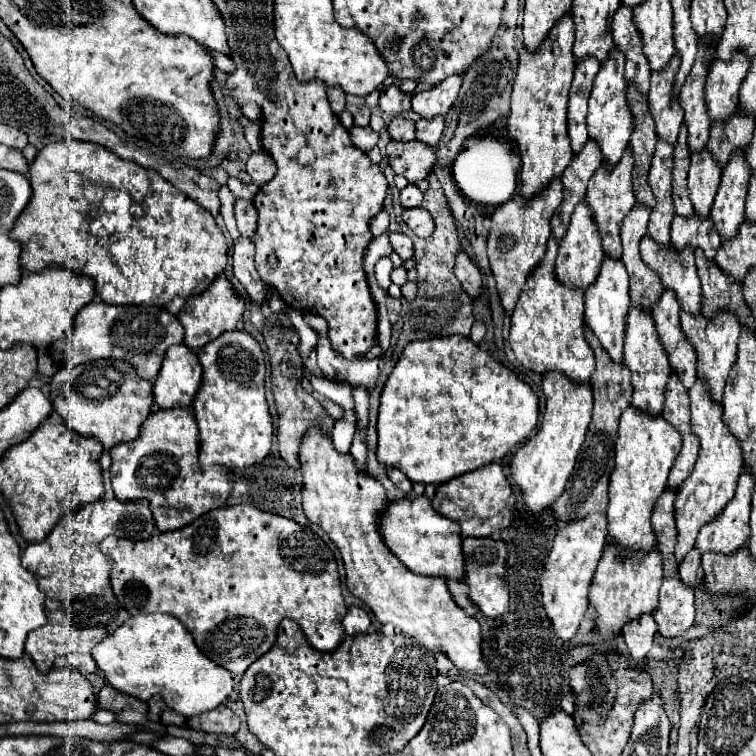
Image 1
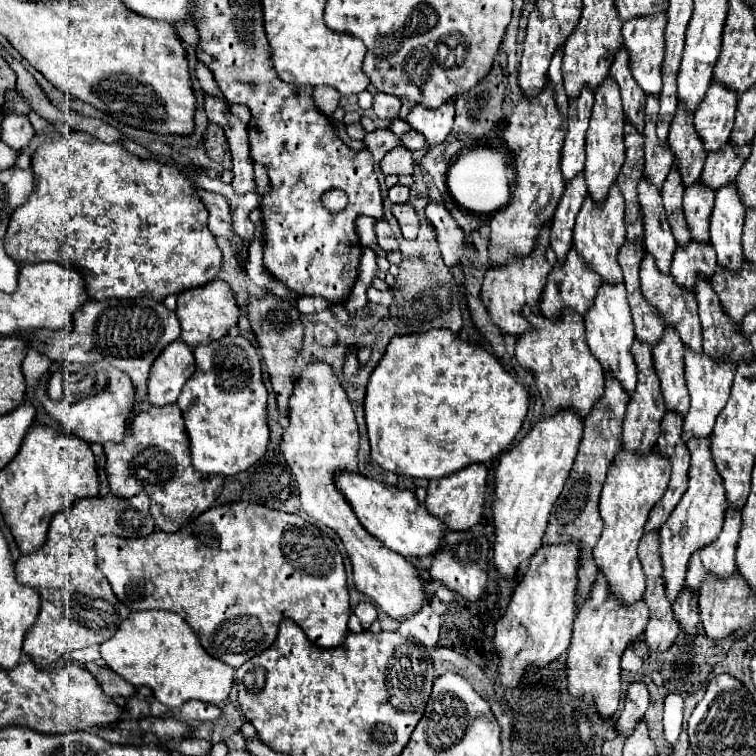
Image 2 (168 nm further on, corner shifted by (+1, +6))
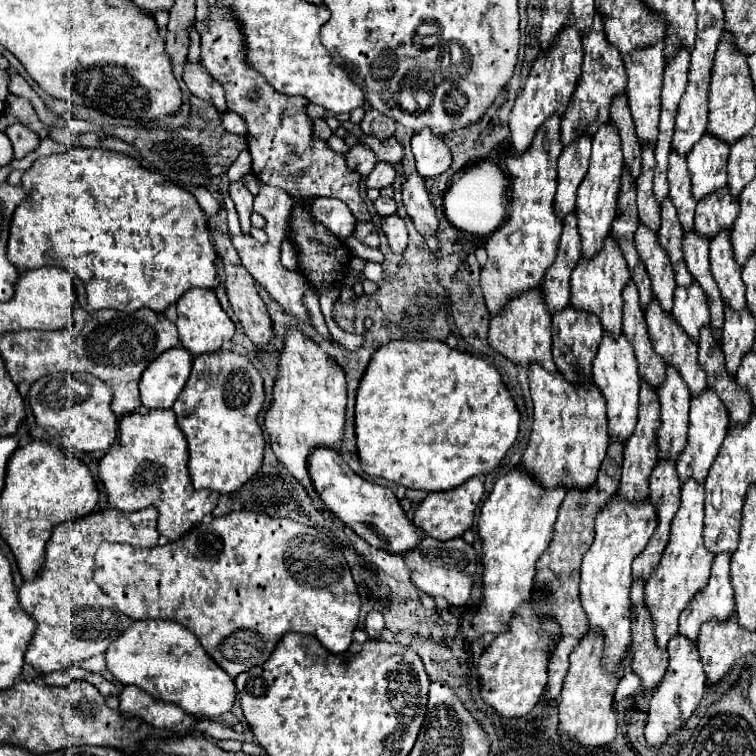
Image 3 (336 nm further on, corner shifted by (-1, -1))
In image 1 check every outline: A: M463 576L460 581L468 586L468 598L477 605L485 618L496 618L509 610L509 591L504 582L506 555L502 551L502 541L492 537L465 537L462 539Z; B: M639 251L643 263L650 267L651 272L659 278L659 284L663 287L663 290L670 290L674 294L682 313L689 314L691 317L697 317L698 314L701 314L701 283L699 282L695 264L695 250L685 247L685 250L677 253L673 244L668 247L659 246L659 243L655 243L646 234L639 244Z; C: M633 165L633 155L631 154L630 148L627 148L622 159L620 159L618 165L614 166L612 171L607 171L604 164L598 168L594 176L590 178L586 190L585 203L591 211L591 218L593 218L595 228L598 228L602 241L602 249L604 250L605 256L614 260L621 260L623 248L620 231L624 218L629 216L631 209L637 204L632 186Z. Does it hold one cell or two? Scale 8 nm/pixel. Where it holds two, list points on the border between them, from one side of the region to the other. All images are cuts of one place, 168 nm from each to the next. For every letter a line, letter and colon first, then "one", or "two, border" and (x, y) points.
A: one
B: one
C: one

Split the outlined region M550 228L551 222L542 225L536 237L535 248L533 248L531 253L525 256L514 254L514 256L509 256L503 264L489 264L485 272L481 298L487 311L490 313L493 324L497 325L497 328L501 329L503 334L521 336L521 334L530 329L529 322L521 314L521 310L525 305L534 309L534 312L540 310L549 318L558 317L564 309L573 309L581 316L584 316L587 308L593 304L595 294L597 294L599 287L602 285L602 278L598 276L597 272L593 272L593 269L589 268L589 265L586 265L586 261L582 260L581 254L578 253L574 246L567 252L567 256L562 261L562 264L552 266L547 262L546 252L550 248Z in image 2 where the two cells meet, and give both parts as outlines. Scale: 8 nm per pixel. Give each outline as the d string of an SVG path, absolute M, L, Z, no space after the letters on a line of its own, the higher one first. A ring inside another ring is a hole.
M551 222L542 225L535 241L535 248L525 256L509 256L503 264L489 264L481 289L483 304L489 311L493 324L504 334L521 336L530 329L529 322L521 314L525 305L540 310L540 299L547 283L552 265L547 262L546 252L550 248Z
M572 246L562 264L556 264L551 268L540 299L540 311L549 318L558 317L564 309L573 309L584 316L587 308L593 304L595 294L597 294L601 285L602 278L598 276L597 272L593 272L589 265L586 265L586 261L582 260L581 254Z

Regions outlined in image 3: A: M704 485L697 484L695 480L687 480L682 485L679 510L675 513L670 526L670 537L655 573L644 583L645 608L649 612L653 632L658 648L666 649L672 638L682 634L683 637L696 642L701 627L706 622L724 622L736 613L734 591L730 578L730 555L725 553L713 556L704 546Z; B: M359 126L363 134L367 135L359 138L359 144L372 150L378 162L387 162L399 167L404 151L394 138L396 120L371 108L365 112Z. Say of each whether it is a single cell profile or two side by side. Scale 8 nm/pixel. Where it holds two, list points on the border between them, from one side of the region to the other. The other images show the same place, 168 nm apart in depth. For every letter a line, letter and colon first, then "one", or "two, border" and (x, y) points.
A: two, border (714, 557), (711, 562), (706, 585), (679, 614), (677, 621), (678, 633)
B: two, border (367, 136), (374, 135), (379, 139), (393, 136)

